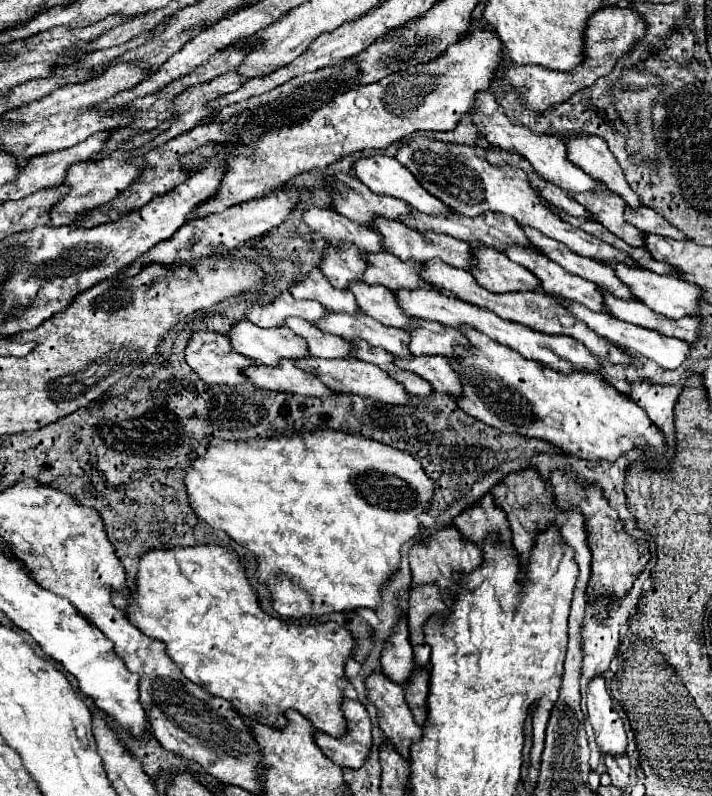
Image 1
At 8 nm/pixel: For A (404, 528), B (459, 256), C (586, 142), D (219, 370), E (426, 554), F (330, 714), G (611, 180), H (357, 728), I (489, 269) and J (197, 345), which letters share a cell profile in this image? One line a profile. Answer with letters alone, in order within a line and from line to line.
A
B
C G
D J
E
F
H
I

